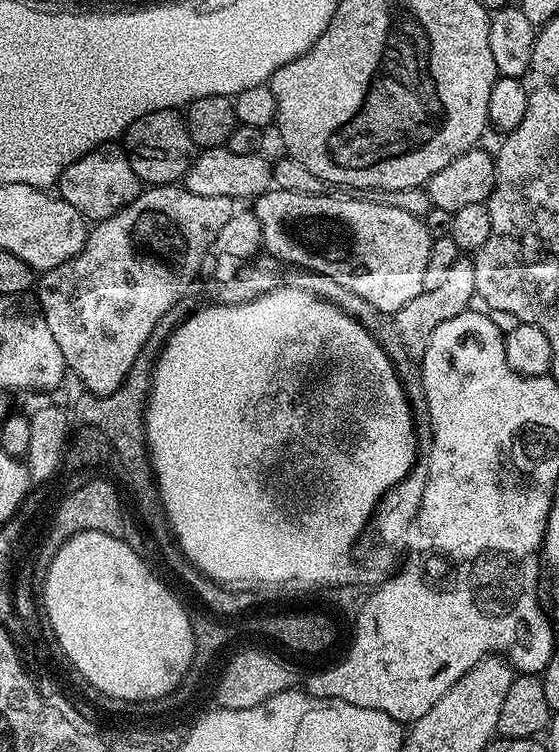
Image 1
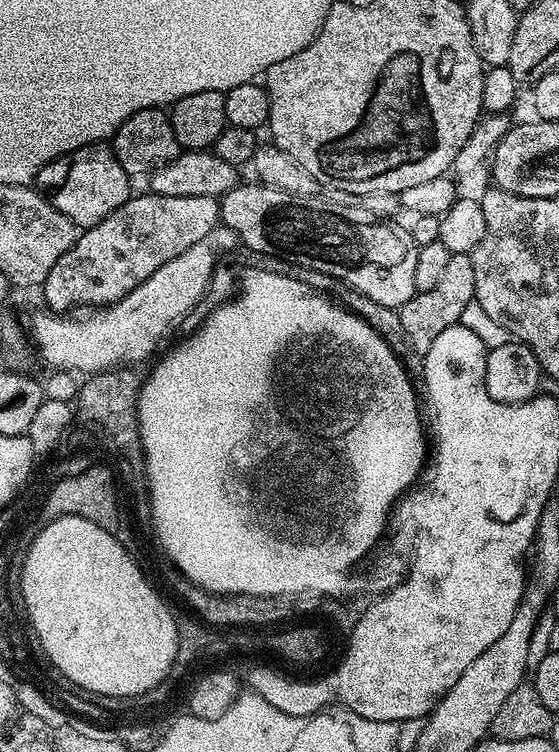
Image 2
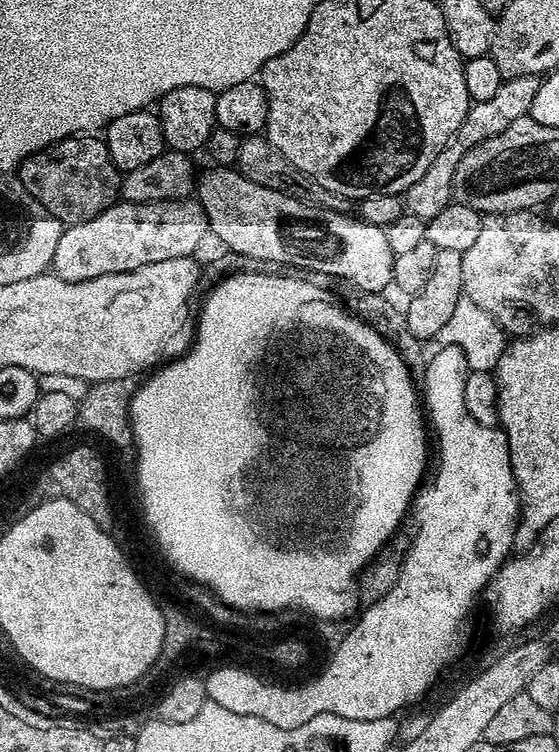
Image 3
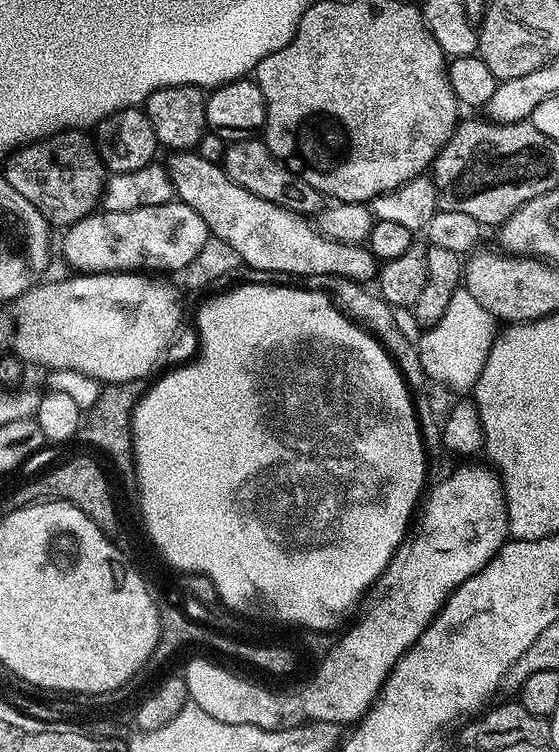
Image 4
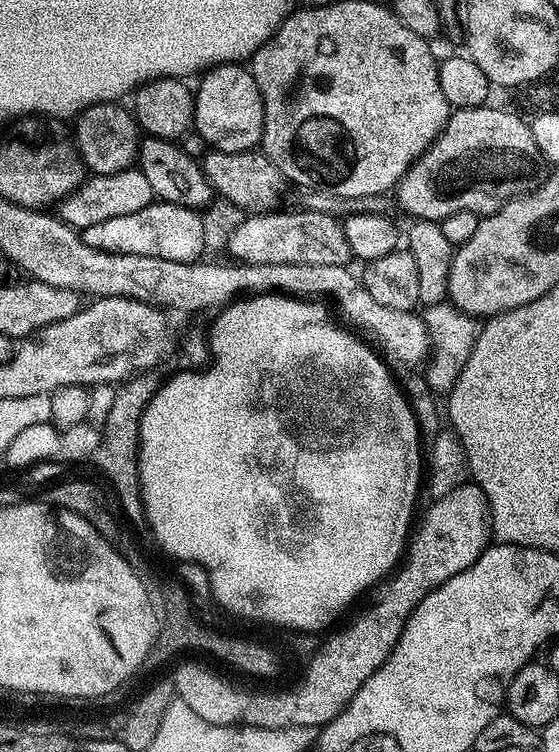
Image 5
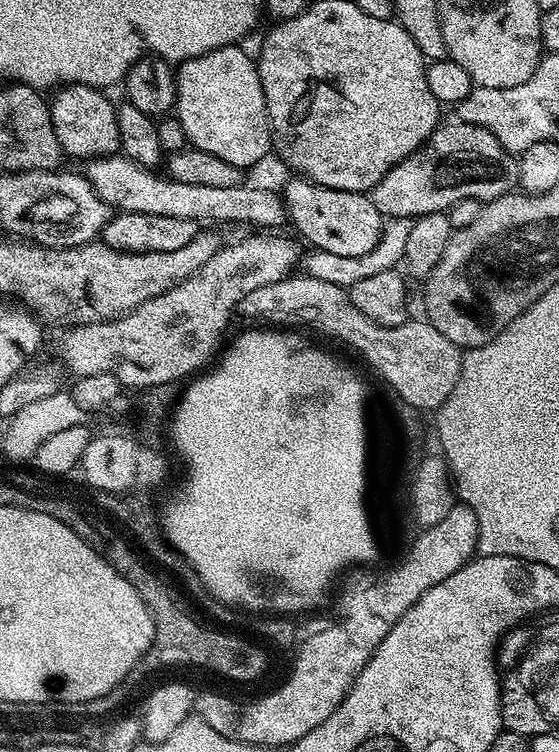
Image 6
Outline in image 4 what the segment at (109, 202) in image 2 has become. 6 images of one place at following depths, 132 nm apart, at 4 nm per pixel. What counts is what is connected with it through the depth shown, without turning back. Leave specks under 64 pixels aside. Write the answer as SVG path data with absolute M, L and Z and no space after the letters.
M87 131L55 132L45 140L35 140L33 144L25 144L17 148L2 164L2 175L30 206L34 206L43 215L53 229L67 230L74 222L92 215L97 211L98 203L104 193L106 169L96 149L96 141Z

